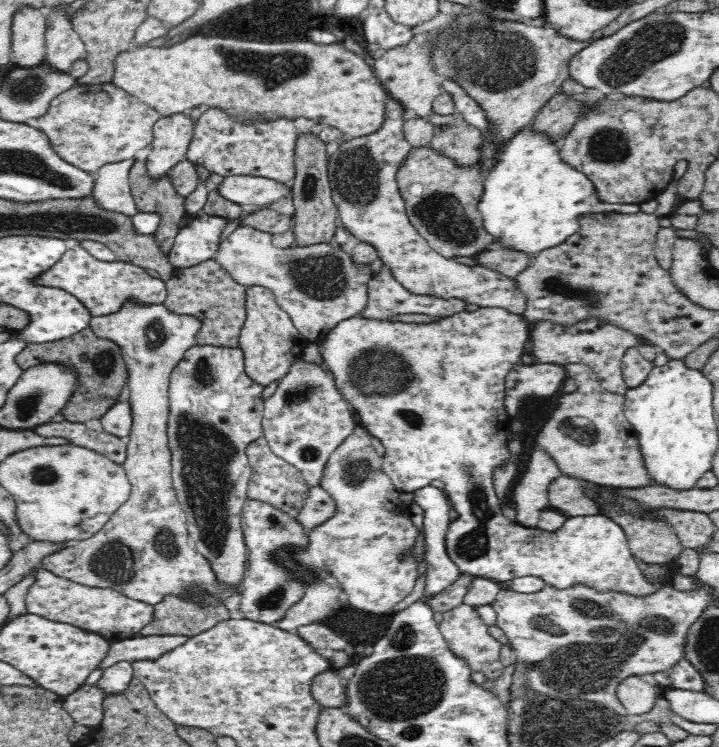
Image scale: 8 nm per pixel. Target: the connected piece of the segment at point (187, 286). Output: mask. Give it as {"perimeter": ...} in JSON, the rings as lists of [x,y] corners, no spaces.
{"perimeter":[[[214,258],[190,266],[190,268],[174,269],[173,275],[165,283],[167,297],[163,305],[176,314],[194,315],[202,321],[202,326],[196,336],[196,346],[239,347],[240,332],[246,320],[246,287],[238,284]]]}

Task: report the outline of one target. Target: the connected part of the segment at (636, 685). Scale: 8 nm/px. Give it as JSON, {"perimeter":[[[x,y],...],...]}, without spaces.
{"perimeter":[[[629,677],[617,687],[616,694],[627,714],[638,715],[654,709],[662,690],[644,682],[641,677]]]}

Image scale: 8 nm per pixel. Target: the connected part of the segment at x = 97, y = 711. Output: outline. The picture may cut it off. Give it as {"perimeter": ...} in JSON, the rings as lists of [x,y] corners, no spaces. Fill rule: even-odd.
{"perimeter":[[[98,684],[83,686],[80,690],[62,698],[67,710],[77,724],[86,727],[100,726],[103,719],[103,700],[106,698]]]}

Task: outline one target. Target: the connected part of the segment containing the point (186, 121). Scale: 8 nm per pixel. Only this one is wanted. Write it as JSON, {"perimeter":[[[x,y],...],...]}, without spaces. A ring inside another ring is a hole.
{"perimeter":[[[187,113],[160,117],[153,127],[153,142],[145,160],[150,177],[157,179],[180,161],[187,160],[186,151],[192,142],[195,124]]]}

